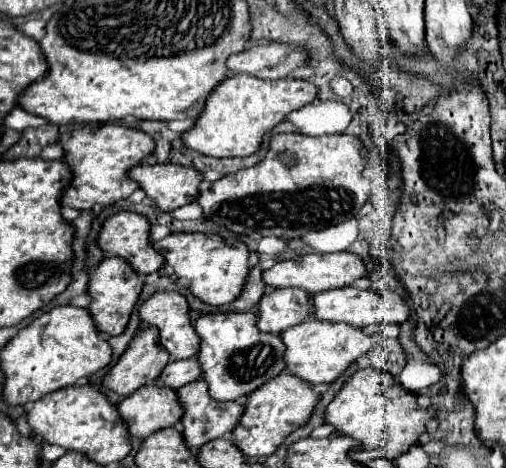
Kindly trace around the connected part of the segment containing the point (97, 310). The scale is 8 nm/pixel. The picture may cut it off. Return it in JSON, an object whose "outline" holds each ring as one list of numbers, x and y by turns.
{"outline":[[108,256,104,262,98,264,98,268,94,272,90,272,88,294,92,296,92,304,88,310,94,316,94,322,100,332,104,332,108,336,118,336,126,330,126,326,130,322,130,314,142,292,142,286,144,286,144,280,140,278,140,274,126,260,122,260,118,256]]}

